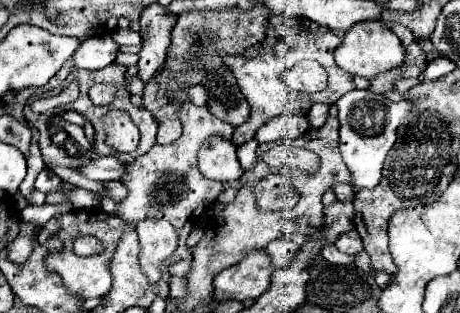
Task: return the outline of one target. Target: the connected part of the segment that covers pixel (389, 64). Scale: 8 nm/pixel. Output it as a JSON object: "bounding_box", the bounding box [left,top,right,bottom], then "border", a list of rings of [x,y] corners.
{"bounding_box":[334,22,406,80],"border":[[[360,22],[358,26],[352,26],[346,32],[342,44],[334,50],[336,64],[342,70],[350,72],[352,76],[362,76],[366,80],[374,80],[378,74],[398,68],[404,62],[404,56],[406,48],[402,46],[400,38],[392,30],[388,30],[382,22]]]}

